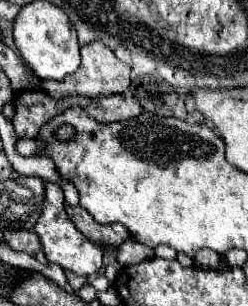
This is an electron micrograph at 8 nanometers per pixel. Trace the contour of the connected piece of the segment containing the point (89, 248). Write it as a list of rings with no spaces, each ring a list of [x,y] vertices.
[[[46,180],[46,196],[44,196],[44,206],[42,214],[34,226],[34,232],[40,238],[42,250],[48,258],[50,264],[58,264],[64,270],[70,270],[78,276],[90,276],[96,274],[102,268],[102,248],[98,248],[94,242],[90,242],[76,226],[70,222],[66,210],[64,210],[64,192],[60,184],[48,182]]]

